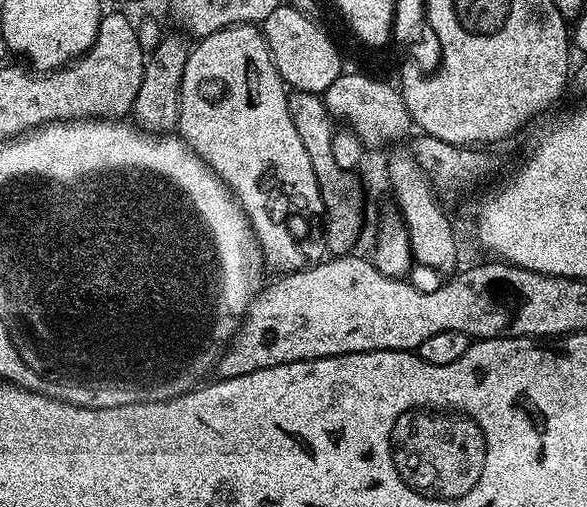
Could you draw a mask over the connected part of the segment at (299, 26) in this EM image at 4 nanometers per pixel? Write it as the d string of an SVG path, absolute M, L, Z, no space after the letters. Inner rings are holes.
M285 2L280 3L274 14L262 22L264 41L268 43L274 66L285 85L297 92L323 94L342 75L340 52L316 22L313 17L300 13Z

